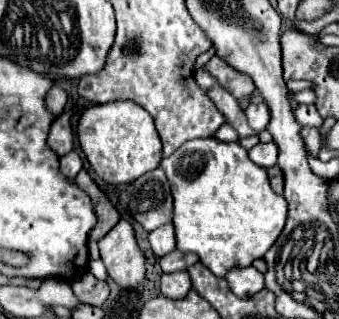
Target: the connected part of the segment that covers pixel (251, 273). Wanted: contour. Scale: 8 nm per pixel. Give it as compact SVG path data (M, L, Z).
M254 266L248 268L234 268L230 270L230 274L226 274L228 286L230 290L238 296L238 298L248 298L256 292L260 292L264 288L264 274L258 272Z

